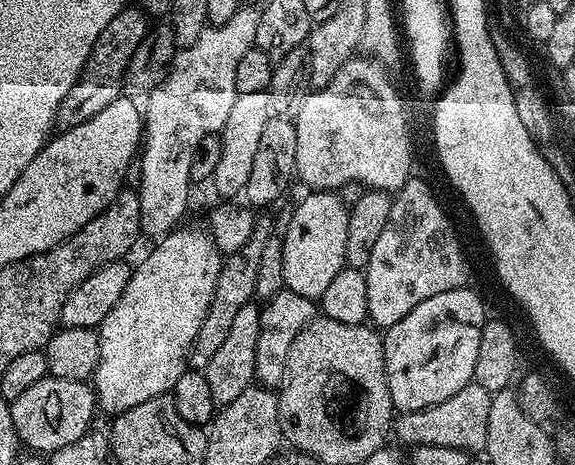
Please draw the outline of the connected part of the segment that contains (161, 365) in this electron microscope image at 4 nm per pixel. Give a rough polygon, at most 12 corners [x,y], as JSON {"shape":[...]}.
{"shape":[[169,231],[100,322],[90,386],[118,416],[171,392],[222,252]]}

